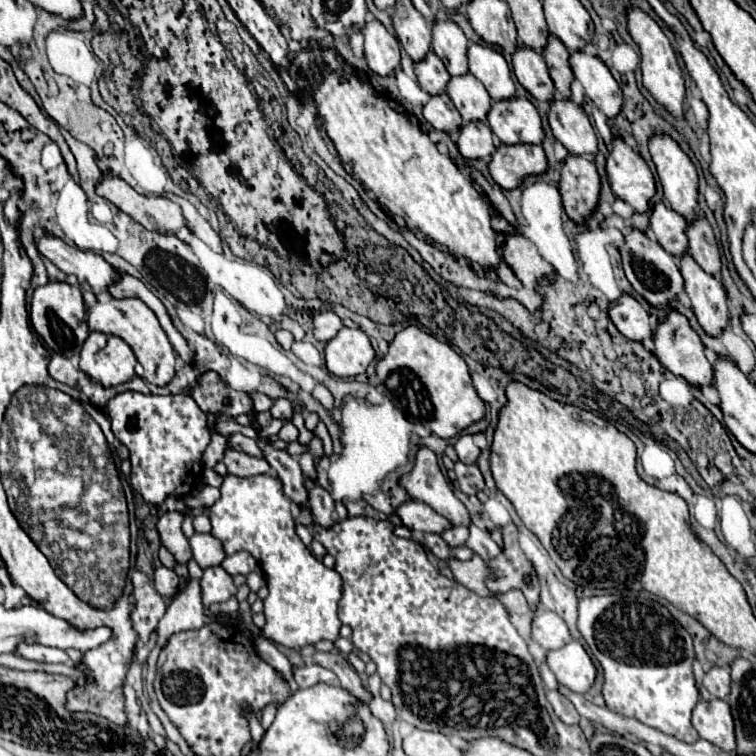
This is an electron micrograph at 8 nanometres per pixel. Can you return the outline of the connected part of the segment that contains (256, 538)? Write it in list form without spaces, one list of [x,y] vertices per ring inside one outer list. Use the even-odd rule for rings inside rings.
[[[227,474],[221,498],[211,506],[211,534],[223,540],[225,552],[231,556],[239,550],[249,552],[261,566],[269,596],[263,600],[267,624],[263,634],[291,650],[301,650],[321,640],[335,642],[341,622],[337,618],[337,602],[341,598],[341,576],[335,568],[319,562],[311,550],[295,534],[291,502],[287,502],[281,482],[267,474],[237,478]]]

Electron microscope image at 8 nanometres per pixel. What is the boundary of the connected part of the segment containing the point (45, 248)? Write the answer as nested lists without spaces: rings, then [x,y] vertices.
[[[43,232],[43,236],[37,238],[35,244],[45,258],[49,258],[65,274],[75,274],[81,286],[85,290],[91,290],[93,294],[107,290],[107,286],[117,280],[115,268],[105,262],[103,256],[73,248],[51,232]]]

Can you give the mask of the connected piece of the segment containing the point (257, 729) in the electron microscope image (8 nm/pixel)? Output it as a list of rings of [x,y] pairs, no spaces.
[[[249,712],[249,714],[247,714],[247,720],[249,720],[249,726],[251,726],[253,742],[261,742],[261,738],[263,738],[263,734],[265,734],[263,726],[257,722],[257,718],[255,718],[255,714],[253,714],[253,712]]]

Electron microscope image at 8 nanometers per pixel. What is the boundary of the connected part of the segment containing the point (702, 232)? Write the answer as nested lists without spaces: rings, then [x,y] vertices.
[[[705,218],[691,222],[687,226],[687,238],[689,238],[689,254],[695,258],[695,262],[709,274],[717,276],[721,270],[721,258],[709,222]]]

